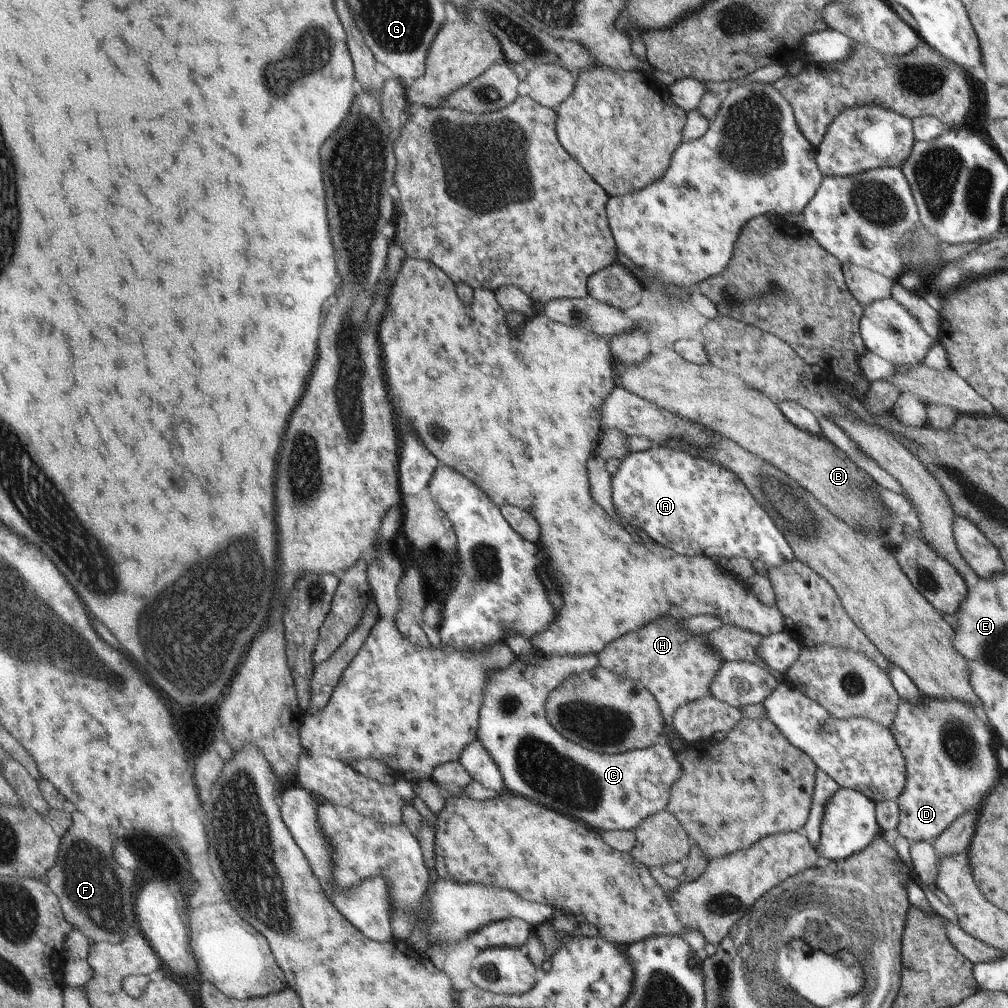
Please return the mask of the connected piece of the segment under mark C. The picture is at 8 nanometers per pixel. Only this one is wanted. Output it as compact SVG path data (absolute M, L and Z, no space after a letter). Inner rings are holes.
M540 654L540 656L537 656L532 662L534 663L534 666L526 666L522 660L518 660L516 657L516 661L510 668L492 676L490 684L487 684L487 687L485 688L483 708L479 714L479 732L476 739L480 739L481 743L487 746L488 752L495 758L496 764L499 765L499 768L502 770L503 780L506 782L506 792L522 795L524 798L529 798L530 800L536 801L555 811L582 820L582 822L585 822L589 827L601 832L622 829L635 830L643 820L666 809L667 804L671 802L671 792L674 789L674 784L678 783L679 778L683 775L683 765L680 764L677 754L675 754L670 745L666 744L666 742L659 741L656 742L656 744L649 746L647 749L636 749L617 755L599 753L572 742L568 737L565 737L563 733L555 729L546 716L545 704L552 690L555 690L560 683L566 682L572 675L580 675L594 670L599 665L597 654L571 657L550 657L549 655Z

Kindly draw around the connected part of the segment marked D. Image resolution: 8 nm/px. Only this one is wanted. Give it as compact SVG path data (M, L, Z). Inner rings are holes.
M923 695L923 702L916 707L901 700L895 722L890 728L907 761L906 790L895 800L900 811L896 829L910 844L918 841L933 842L956 819L966 815L970 808L978 808L986 794L998 787L1001 778L992 750L994 734L986 726L988 719L982 707L965 705L963 701L945 701Z

